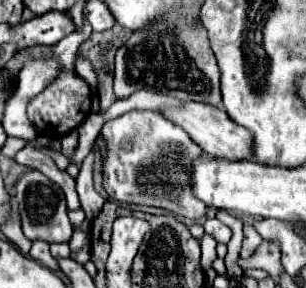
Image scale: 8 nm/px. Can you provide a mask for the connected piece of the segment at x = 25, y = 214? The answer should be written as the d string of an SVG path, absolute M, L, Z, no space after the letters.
M30 169L18 179L18 183L16 183L16 205L18 205L20 219L22 219L22 229L24 229L28 239L32 239L32 241L42 239L48 243L70 241L72 225L68 221L68 209L66 209L64 193L56 183L52 183L40 171Z

